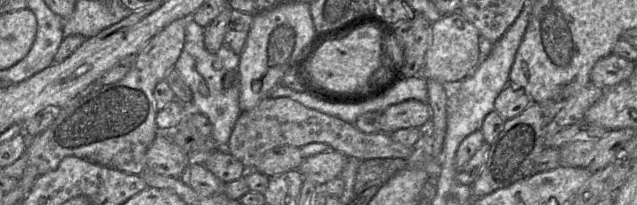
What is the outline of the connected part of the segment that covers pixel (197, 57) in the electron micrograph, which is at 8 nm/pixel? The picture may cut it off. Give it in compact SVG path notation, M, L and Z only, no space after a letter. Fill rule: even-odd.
M192 19L187 22L183 50L173 68L192 91L193 98L190 107L208 117L213 126L211 137L224 149L242 111L239 106L239 84L224 88L223 77L227 72L237 70L238 64L239 55L226 44L214 53L208 52L204 46L204 28Z

